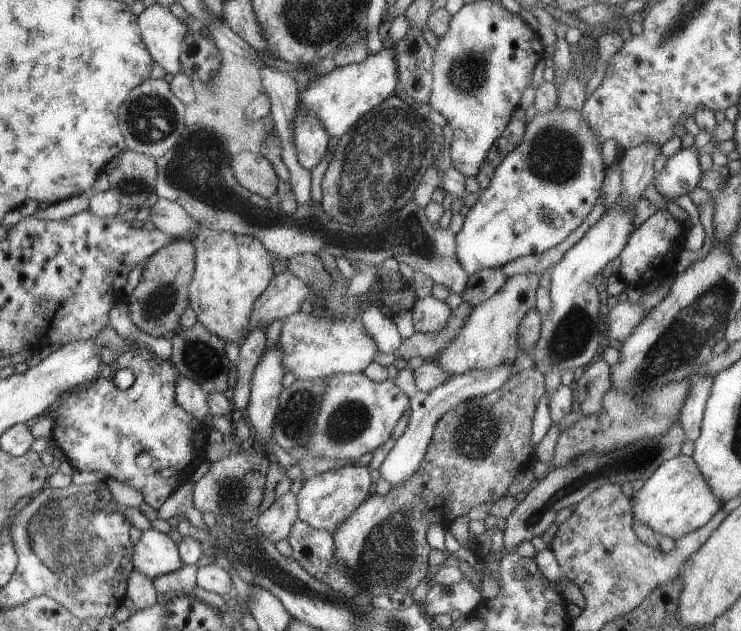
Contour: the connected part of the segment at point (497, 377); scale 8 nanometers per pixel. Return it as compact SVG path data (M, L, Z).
M513 362L511 364L499 364L497 368L491 370L467 370L463 374L451 375L445 384L425 392L416 389L412 378L413 371L409 366L405 366L402 370L397 370L393 383L405 395L409 396L410 416L403 434L395 440L391 450L387 452L383 462L377 468L380 477L389 483L390 488L399 486L401 482L407 482L413 476L413 472L417 470L419 462L421 462L425 454L427 444L429 444L433 432L433 426L441 418L441 415L449 412L449 410L453 410L459 402L465 402L469 398L493 392L511 376L509 370L512 365Z

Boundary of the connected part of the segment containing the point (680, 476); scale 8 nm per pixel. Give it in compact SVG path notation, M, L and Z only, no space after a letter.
M677 454L665 460L630 498L633 521L651 528L657 535L675 540L706 524L722 508L722 501L713 495L692 457Z

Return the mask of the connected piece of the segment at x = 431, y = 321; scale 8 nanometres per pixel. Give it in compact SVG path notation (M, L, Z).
M430 294L416 298L410 308L414 332L439 332L445 328L451 308L440 300L435 300Z

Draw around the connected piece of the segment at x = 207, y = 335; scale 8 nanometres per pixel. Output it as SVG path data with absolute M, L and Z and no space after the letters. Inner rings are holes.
M195 321L195 324L189 328L179 326L171 334L169 340L171 342L170 360L178 375L195 382L208 395L213 394L213 392L221 394L225 391L230 360L225 356L224 340L209 332L199 321Z

